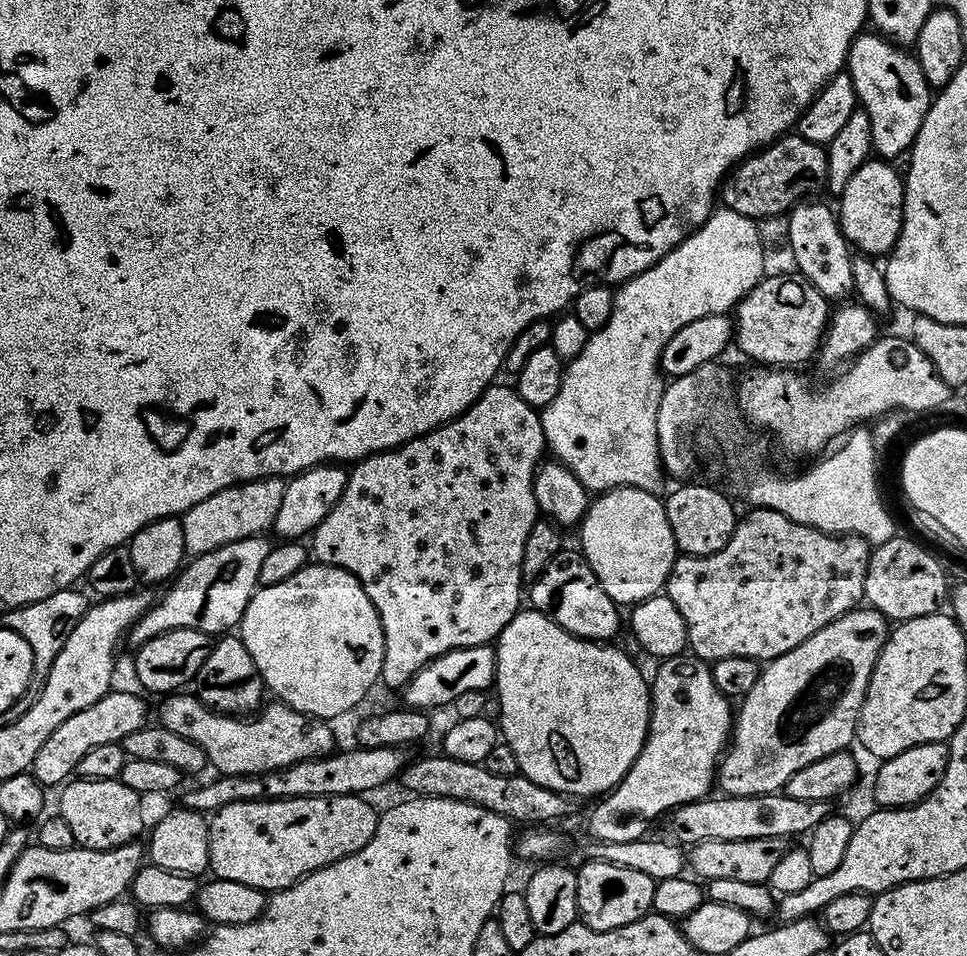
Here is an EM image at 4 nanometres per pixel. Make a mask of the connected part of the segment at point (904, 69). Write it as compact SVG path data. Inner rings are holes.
M872 30L861 31L848 47L846 70L854 82L856 99L870 118L872 151L885 162L896 162L912 147L934 99L922 67L911 51L891 44Z

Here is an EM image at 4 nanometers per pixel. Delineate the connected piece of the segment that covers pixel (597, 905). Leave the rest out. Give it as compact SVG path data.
M605 860L583 861L581 868L575 869L578 878L578 920L590 926L590 930L605 932L618 930L630 922L649 915L654 902L656 881L642 870L630 870L630 866L618 866Z

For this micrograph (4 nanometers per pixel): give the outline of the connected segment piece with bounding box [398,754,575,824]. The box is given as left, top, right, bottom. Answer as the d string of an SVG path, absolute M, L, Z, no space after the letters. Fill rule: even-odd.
M437 754L426 756L414 762L409 761L398 777L401 783L414 796L444 797L456 801L466 801L482 806L492 813L498 813L509 820L525 824L546 824L562 816L570 815L575 804L563 793L538 786L525 776L516 773L512 776L494 774L487 767L476 763L460 762L457 759Z

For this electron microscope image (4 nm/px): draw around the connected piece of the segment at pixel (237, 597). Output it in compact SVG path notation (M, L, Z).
M261 534L259 536L251 536L250 538L242 538L241 540L235 540L234 542L230 542L226 546L222 546L218 550L210 550L206 554L202 554L201 556L192 556L191 559L187 561L181 567L180 571L176 573L174 579L171 581L170 586L172 588L165 587L163 589L164 597L157 599L155 603L153 603L152 607L148 609L147 612L144 613L143 616L140 617L139 620L136 621L135 624L132 625L130 629L130 640L133 640L133 645L139 646L147 642L150 638L154 638L158 634L166 634L170 630L178 630L179 628L193 628L194 630L198 630L199 632L206 632L209 634L228 634L233 631L239 625L240 620L244 617L244 611L246 610L246 606L250 602L250 598L256 593L257 587L260 584L260 579L258 578L258 570L262 567L263 560L266 559L266 554L270 554L270 550L273 546L273 541L271 539L267 540L269 537L267 535Z

